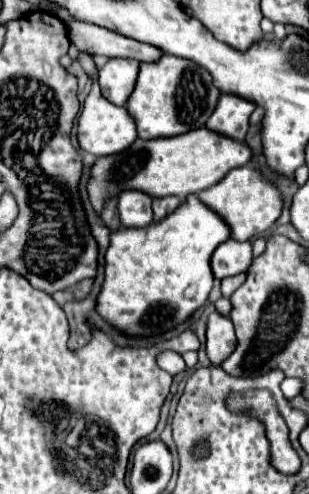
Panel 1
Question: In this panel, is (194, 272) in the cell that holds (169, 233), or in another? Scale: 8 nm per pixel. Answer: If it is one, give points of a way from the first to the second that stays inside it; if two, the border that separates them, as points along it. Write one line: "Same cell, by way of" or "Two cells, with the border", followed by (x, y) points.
Same cell, by way of (188, 268)

